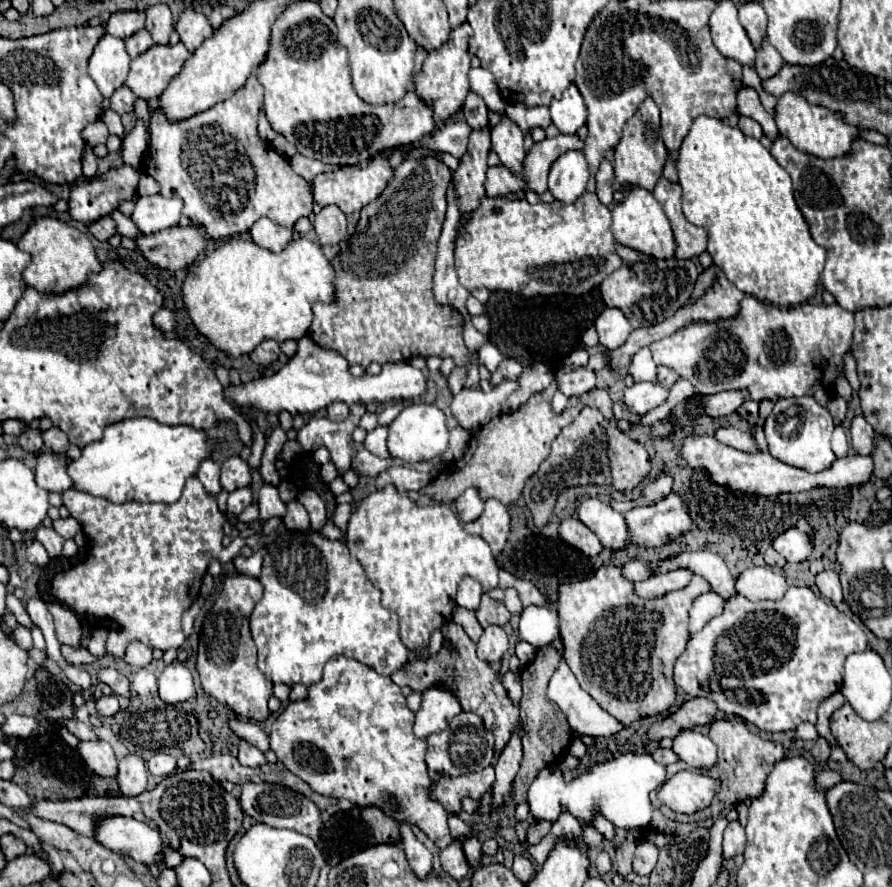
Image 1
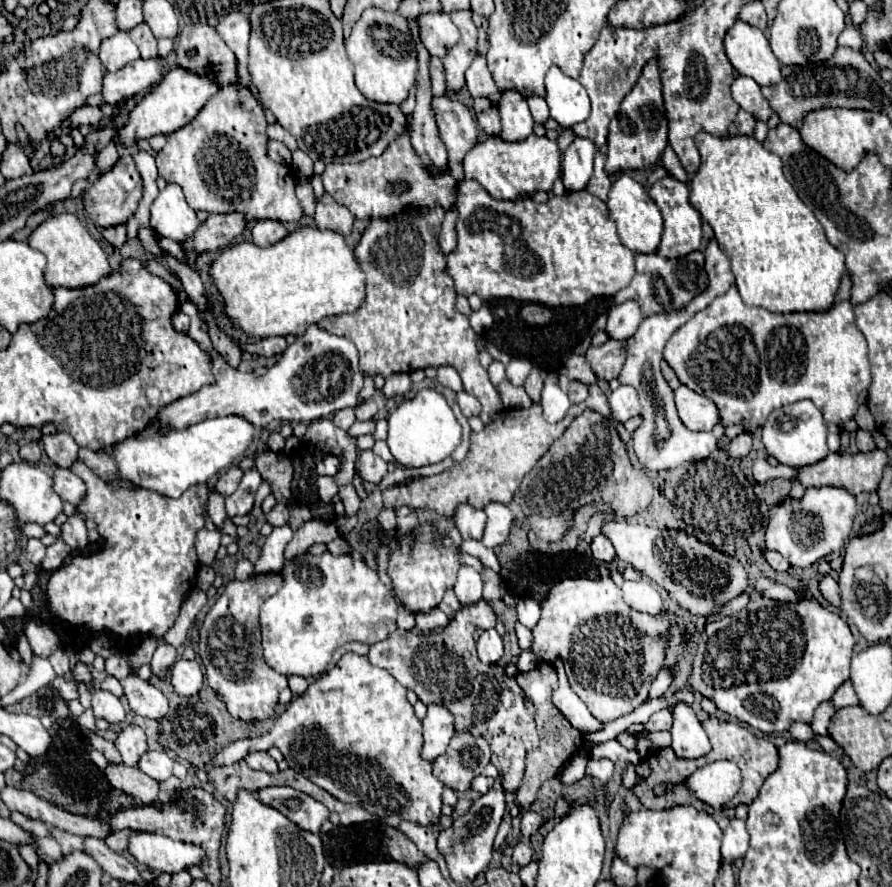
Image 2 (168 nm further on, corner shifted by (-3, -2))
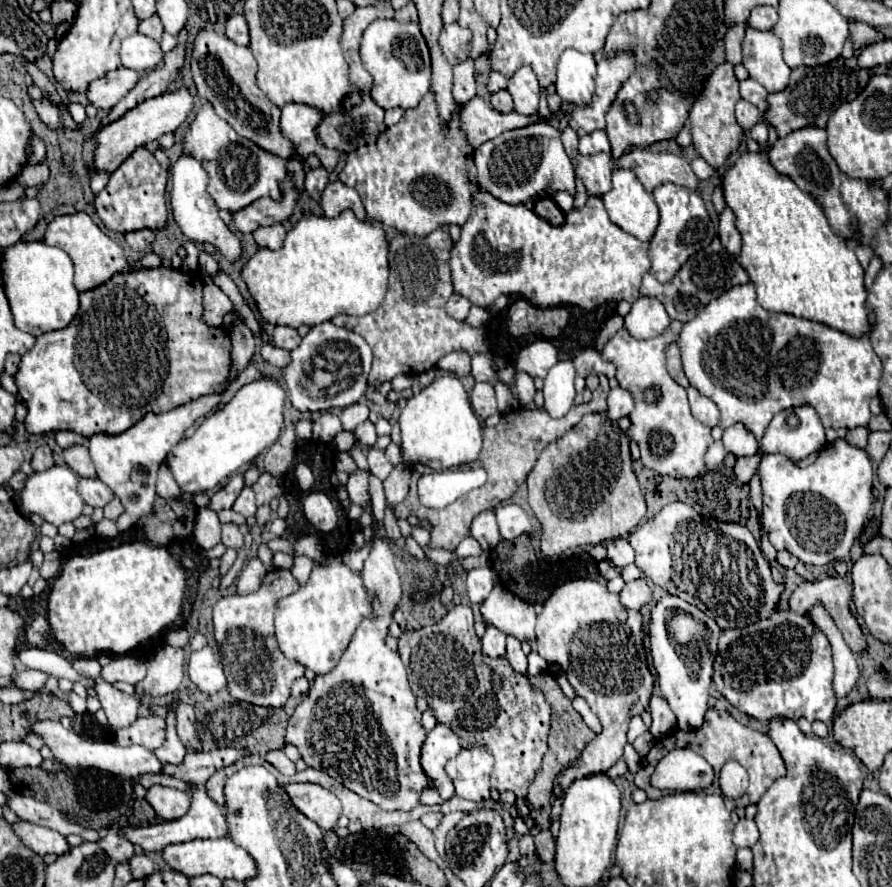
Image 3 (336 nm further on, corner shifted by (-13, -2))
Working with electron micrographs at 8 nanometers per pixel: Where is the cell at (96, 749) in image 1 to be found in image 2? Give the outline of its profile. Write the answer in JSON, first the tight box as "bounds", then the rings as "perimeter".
{"bounds":[104,764,160,806],"perimeter":[[[110,764],[104,770],[104,774],[106,774],[106,778],[110,780],[110,784],[114,788],[124,790],[126,794],[130,794],[132,798],[136,798],[144,806],[156,804],[160,800],[160,784],[154,778],[142,774],[138,768]]]}

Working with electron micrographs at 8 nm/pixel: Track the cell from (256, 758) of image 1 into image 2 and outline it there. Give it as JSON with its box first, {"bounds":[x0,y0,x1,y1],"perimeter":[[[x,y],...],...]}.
{"bounds":[246,752,278,772],"perimeter":[[[254,752],[246,758],[246,764],[254,770],[264,770],[264,772],[278,772],[278,764],[268,752]]]}

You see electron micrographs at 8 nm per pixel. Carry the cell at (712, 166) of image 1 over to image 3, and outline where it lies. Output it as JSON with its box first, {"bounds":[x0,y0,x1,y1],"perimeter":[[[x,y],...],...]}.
{"bounds":[722,152,870,336],"perimeter":[[[744,152],[740,154],[740,158],[728,168],[728,172],[722,176],[722,190],[724,190],[724,200],[726,200],[726,206],[736,214],[736,228],[738,232],[742,234],[742,252],[740,252],[740,264],[742,268],[748,272],[750,280],[754,282],[756,290],[758,290],[758,304],[762,308],[766,308],[768,312],[784,312],[784,314],[792,314],[792,316],[798,316],[798,318],[806,318],[806,320],[814,320],[814,322],[822,322],[830,328],[836,328],[840,332],[846,332],[850,336],[862,336],[862,334],[868,334],[870,330],[870,320],[868,320],[868,308],[866,308],[866,288],[864,288],[864,270],[862,266],[858,266],[858,260],[856,260],[856,254],[854,250],[846,244],[846,240],[842,240],[840,236],[836,236],[832,230],[830,230],[830,224],[824,216],[824,212],[820,210],[820,206],[814,202],[814,198],[810,194],[806,194],[804,190],[800,190],[792,178],[788,176],[782,176],[766,158],[764,158],[764,152]]]}

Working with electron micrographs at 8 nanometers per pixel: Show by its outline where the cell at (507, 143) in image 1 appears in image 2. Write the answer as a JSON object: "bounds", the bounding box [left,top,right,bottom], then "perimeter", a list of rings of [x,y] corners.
{"bounds":[498,90,534,142],"perimeter":[[[504,90],[498,102],[500,118],[502,118],[502,132],[500,136],[506,142],[518,142],[524,140],[532,128],[534,120],[528,110],[526,98],[518,90]]]}

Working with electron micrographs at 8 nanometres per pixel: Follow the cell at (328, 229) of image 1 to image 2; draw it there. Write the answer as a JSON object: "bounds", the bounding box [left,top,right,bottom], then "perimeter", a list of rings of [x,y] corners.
{"bounds":[314,192,354,236],"perimeter":[[[324,192],[324,196],[316,202],[316,214],[314,214],[316,226],[320,230],[336,230],[344,236],[350,234],[352,230],[352,222],[354,216],[350,214],[350,210],[342,204],[338,204],[328,192]]]}

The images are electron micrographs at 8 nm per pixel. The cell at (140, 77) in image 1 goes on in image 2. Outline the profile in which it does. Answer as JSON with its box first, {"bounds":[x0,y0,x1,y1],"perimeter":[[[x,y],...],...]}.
{"bounds":[102,58,164,104],"perimeter":[[[160,58],[136,60],[118,72],[106,72],[102,82],[102,98],[106,104],[118,104],[124,98],[134,98],[146,88],[158,84],[164,76]]]}

